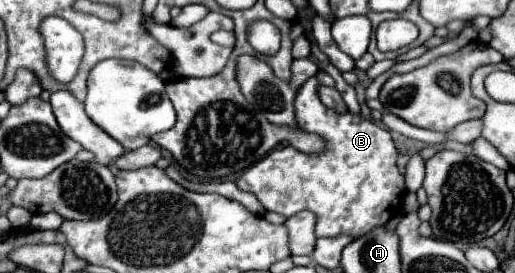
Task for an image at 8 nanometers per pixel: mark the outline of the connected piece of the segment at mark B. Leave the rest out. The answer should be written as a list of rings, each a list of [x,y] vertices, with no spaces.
[[[313,76],[299,89],[294,103],[296,119],[301,129],[323,137],[327,149],[317,155],[297,151],[295,147],[273,149],[267,157],[263,157],[259,163],[249,167],[237,179],[237,187],[241,191],[253,193],[267,211],[275,211],[285,217],[305,209],[313,211],[317,215],[317,227],[315,227],[317,237],[335,237],[341,233],[351,237],[361,237],[369,233],[373,227],[385,225],[401,209],[401,195],[405,193],[405,181],[397,169],[397,149],[391,139],[391,133],[381,125],[377,125],[375,121],[365,119],[363,115],[355,115],[351,111],[337,113],[325,107],[317,97],[317,87],[319,81]]]

